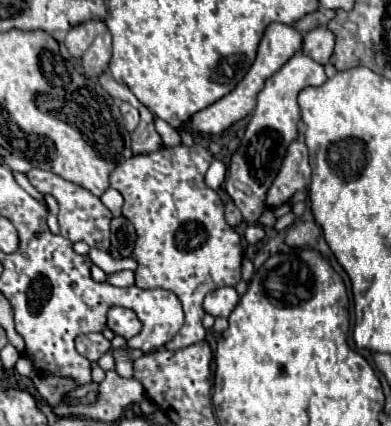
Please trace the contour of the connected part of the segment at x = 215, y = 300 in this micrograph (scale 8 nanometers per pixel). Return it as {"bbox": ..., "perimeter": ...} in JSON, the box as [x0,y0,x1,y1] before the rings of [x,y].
{"bbox":[204,287,238,317],"perimeter":[[[220,287],[206,295],[204,311],[212,317],[228,317],[238,303],[238,293],[234,287]]]}

